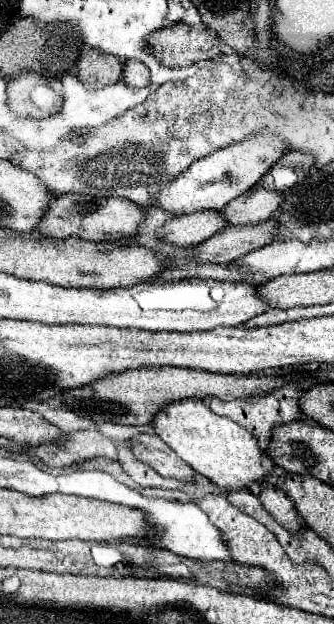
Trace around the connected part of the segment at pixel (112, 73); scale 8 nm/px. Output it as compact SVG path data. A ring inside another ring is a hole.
M91 49L79 59L77 77L89 89L99 89L117 83L121 75L123 75L123 63L117 61L117 57L109 57L105 53L97 53L95 49Z

